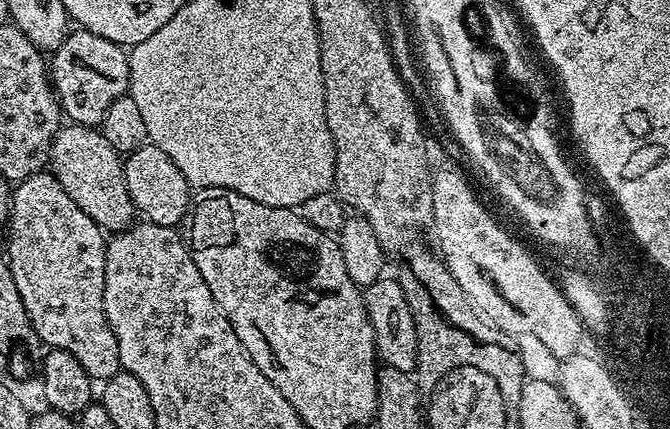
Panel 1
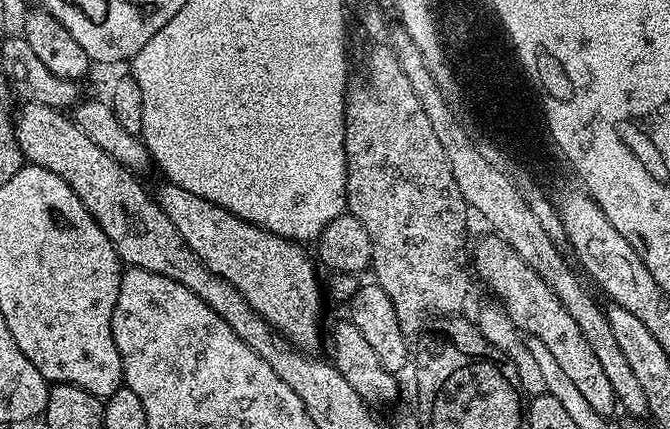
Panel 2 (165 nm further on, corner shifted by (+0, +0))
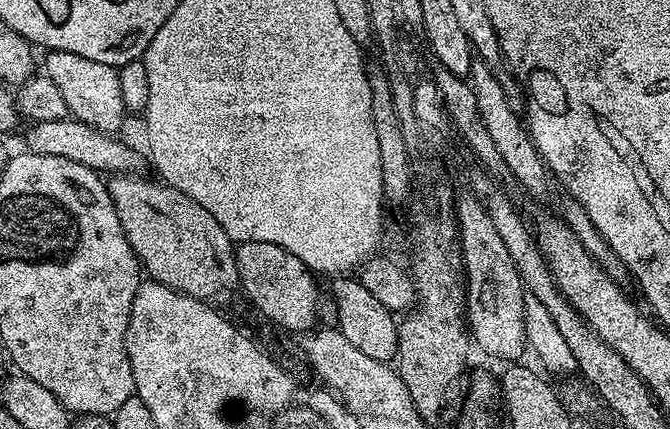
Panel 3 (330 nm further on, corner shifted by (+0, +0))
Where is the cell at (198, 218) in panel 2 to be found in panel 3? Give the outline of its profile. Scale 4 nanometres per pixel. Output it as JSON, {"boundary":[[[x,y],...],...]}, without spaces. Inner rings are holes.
{"boundary":[[[65,118],[54,122],[37,120],[29,123],[27,127],[28,133],[24,136],[23,147],[34,154],[53,156],[54,158],[70,158],[101,174],[136,174],[141,171],[139,168],[146,164],[143,155],[140,157],[130,145],[116,140],[120,138],[107,132],[99,132],[96,128],[75,118]]]}

